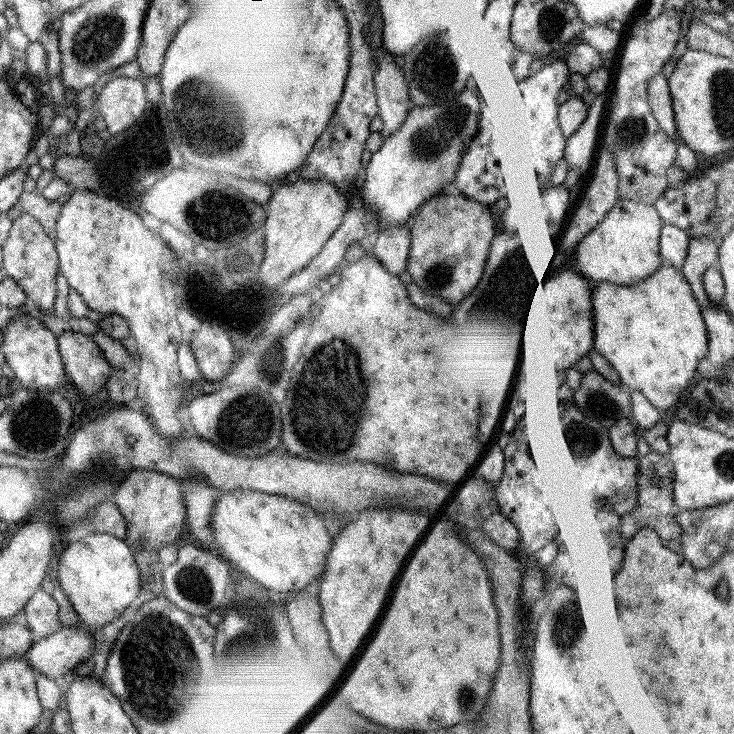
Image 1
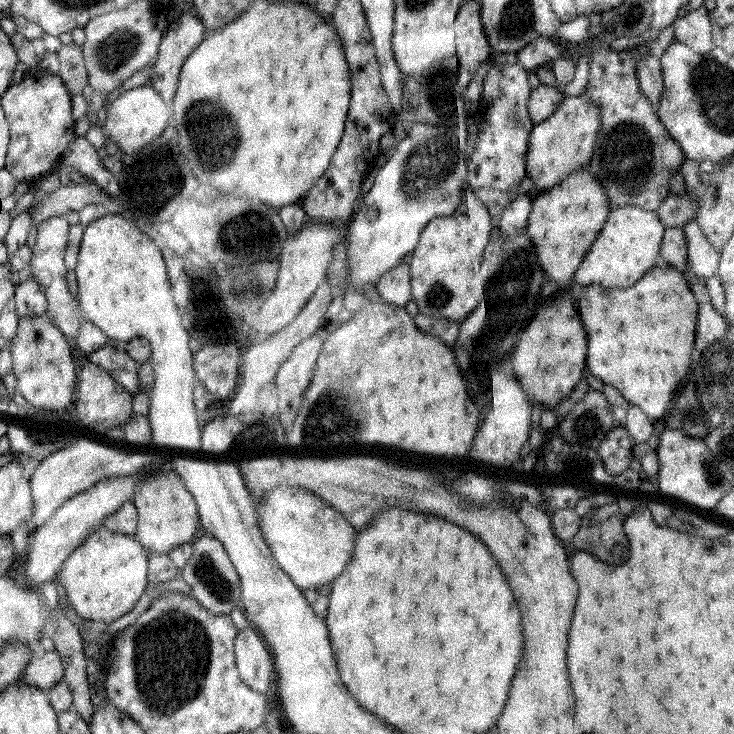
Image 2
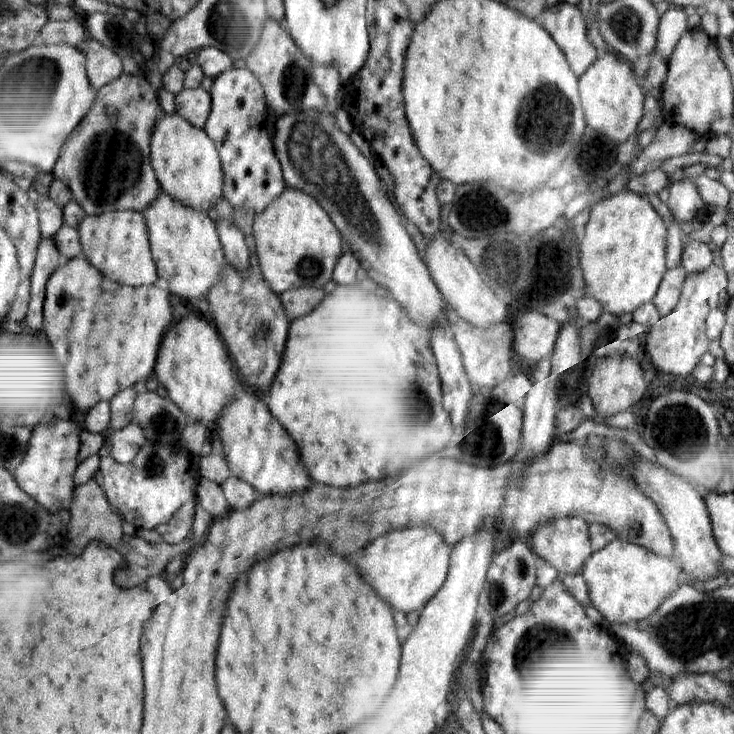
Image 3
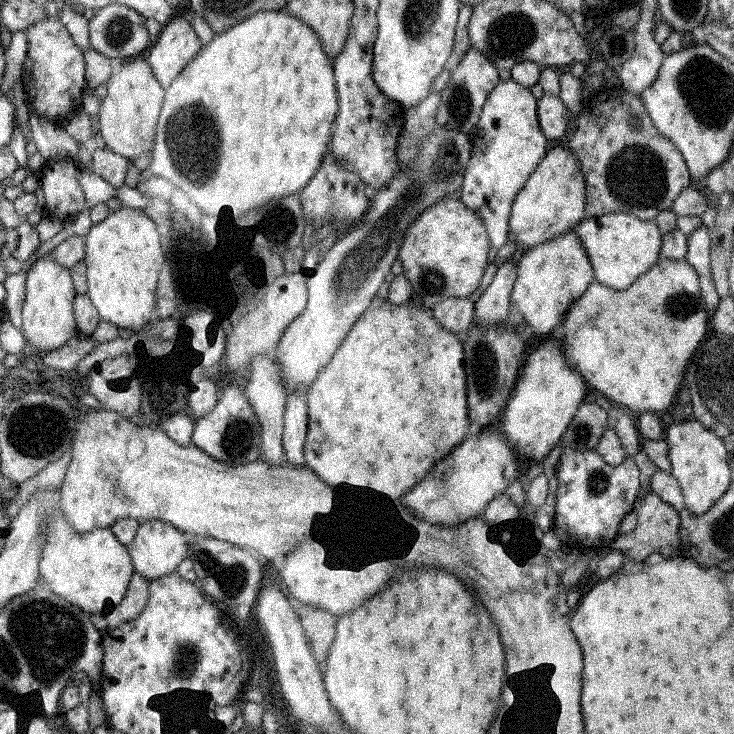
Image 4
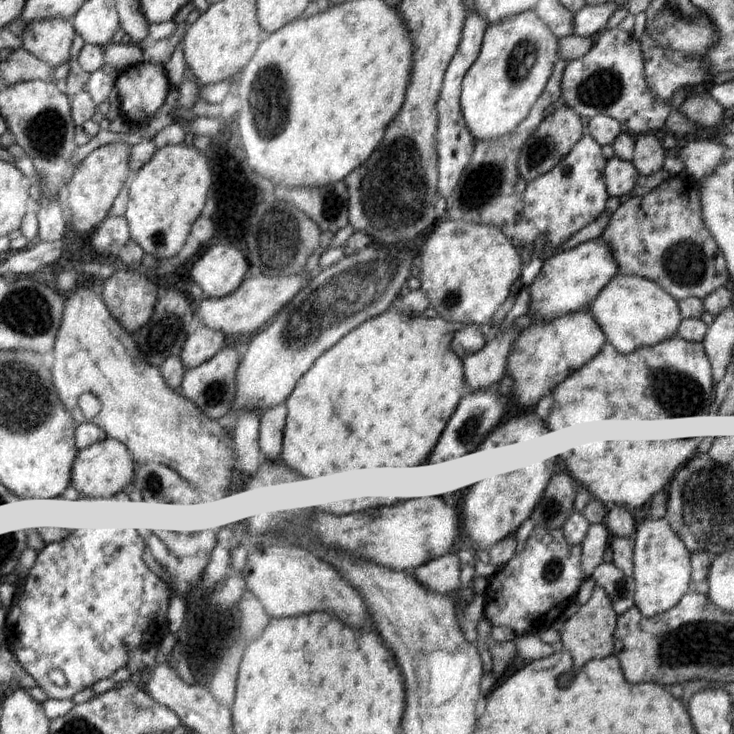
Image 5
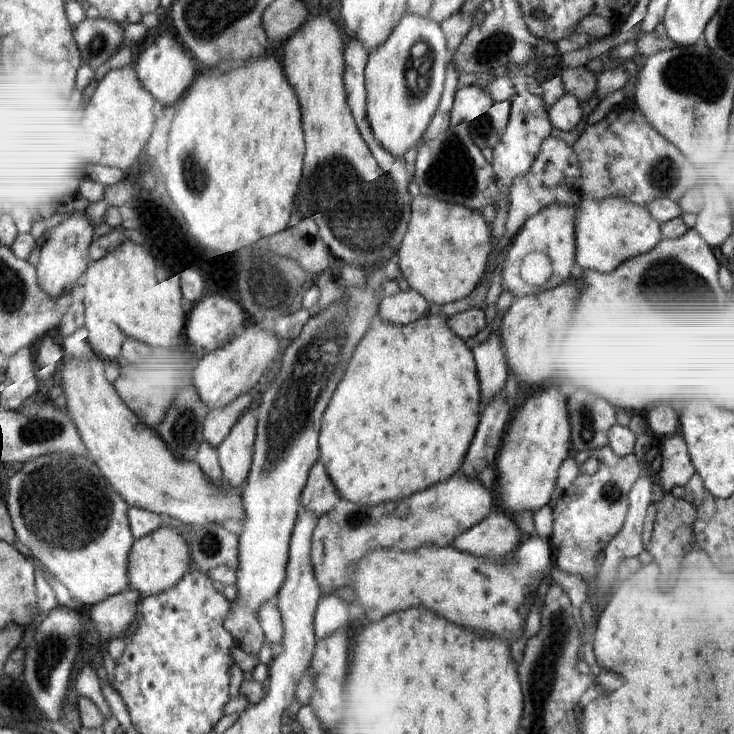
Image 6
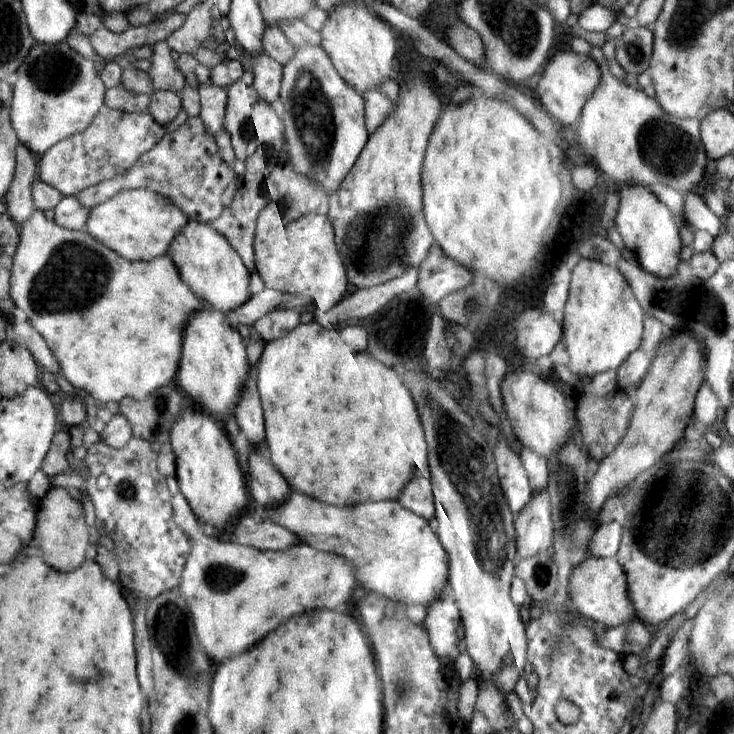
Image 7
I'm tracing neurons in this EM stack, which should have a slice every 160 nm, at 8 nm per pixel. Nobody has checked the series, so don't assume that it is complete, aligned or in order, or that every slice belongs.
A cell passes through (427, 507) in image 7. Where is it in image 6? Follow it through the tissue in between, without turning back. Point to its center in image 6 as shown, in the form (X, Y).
(320, 497)

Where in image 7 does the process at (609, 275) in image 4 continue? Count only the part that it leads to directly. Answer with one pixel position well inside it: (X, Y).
(138, 225)

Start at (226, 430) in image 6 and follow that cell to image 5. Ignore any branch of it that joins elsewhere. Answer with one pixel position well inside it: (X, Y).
(204, 344)

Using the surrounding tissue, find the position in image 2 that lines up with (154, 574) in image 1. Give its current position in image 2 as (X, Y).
(167, 565)

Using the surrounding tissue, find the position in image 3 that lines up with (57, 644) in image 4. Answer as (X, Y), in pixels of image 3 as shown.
(665, 650)

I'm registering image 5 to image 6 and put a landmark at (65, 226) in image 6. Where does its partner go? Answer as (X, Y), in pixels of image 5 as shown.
(135, 129)

